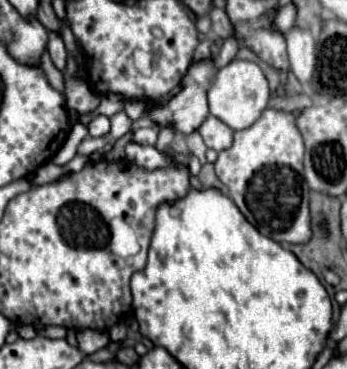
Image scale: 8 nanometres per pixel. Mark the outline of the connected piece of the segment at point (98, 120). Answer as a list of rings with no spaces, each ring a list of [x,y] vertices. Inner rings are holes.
[[[105,115],[95,117],[89,123],[89,133],[91,133],[91,137],[103,137],[103,135],[107,135],[109,133],[109,117],[105,117]]]

